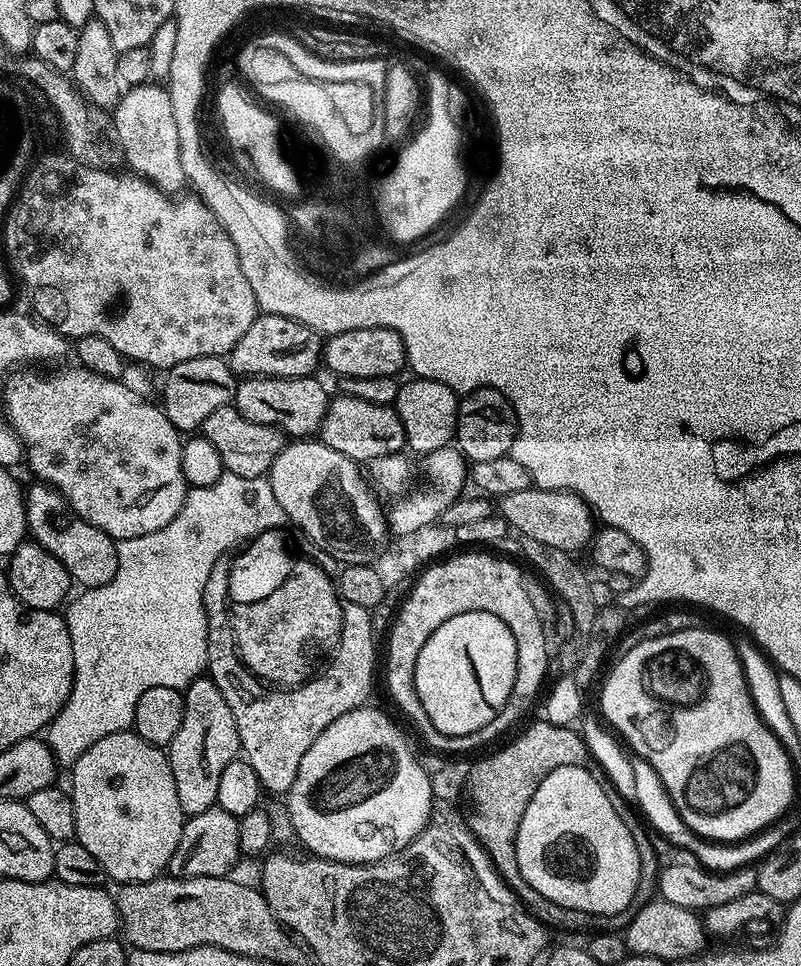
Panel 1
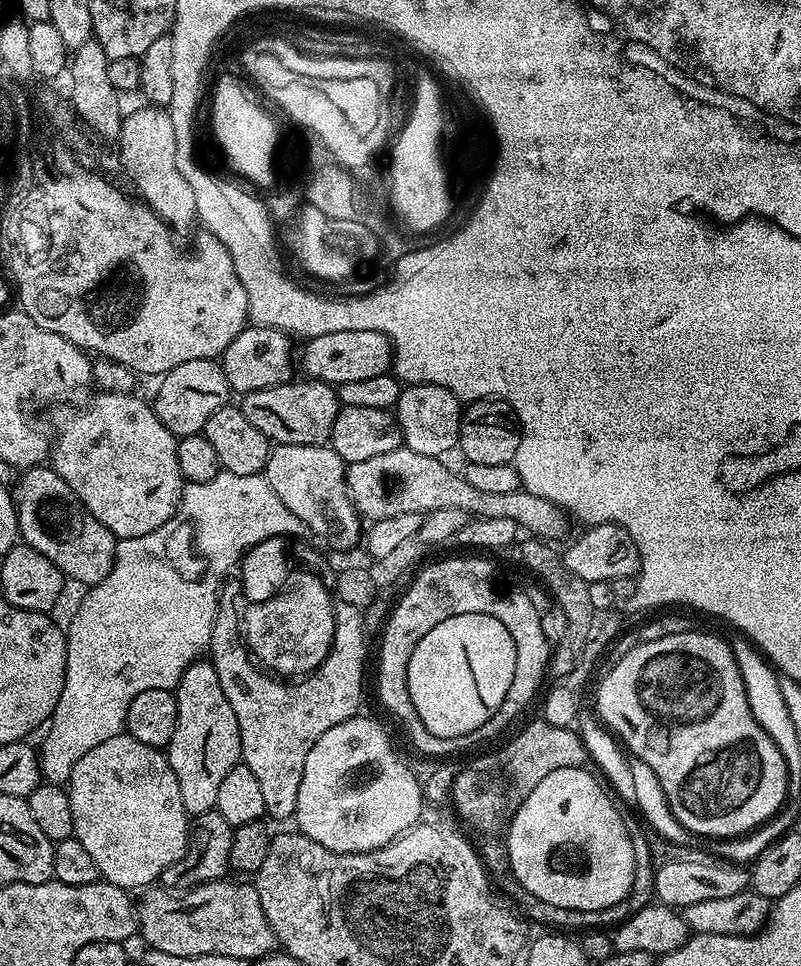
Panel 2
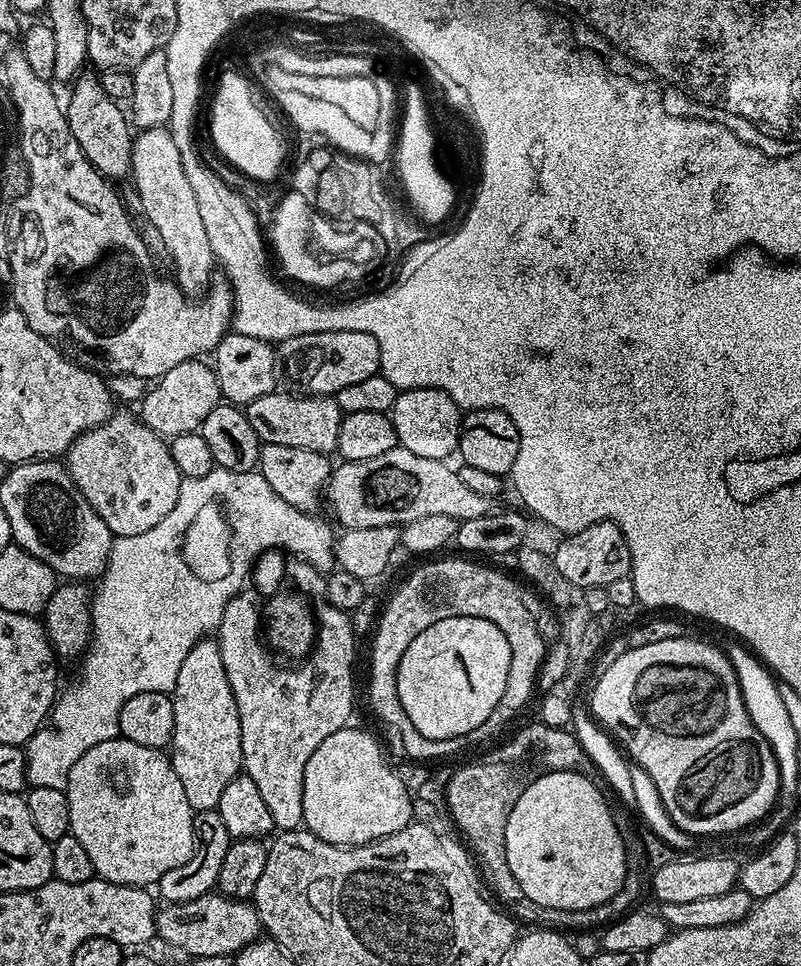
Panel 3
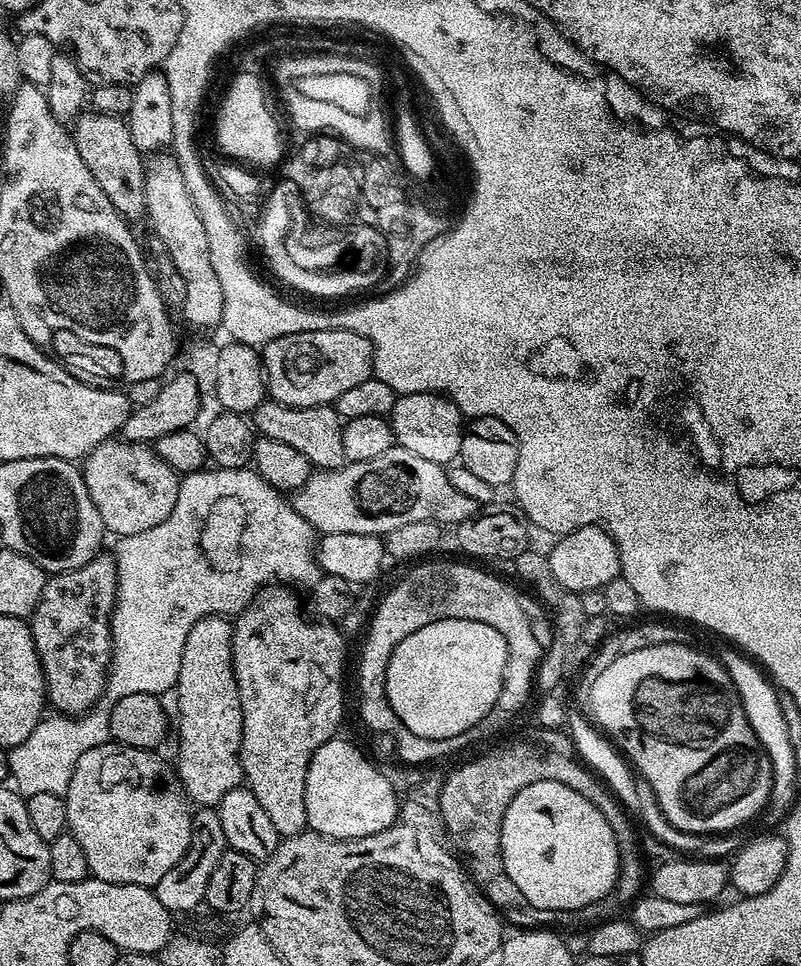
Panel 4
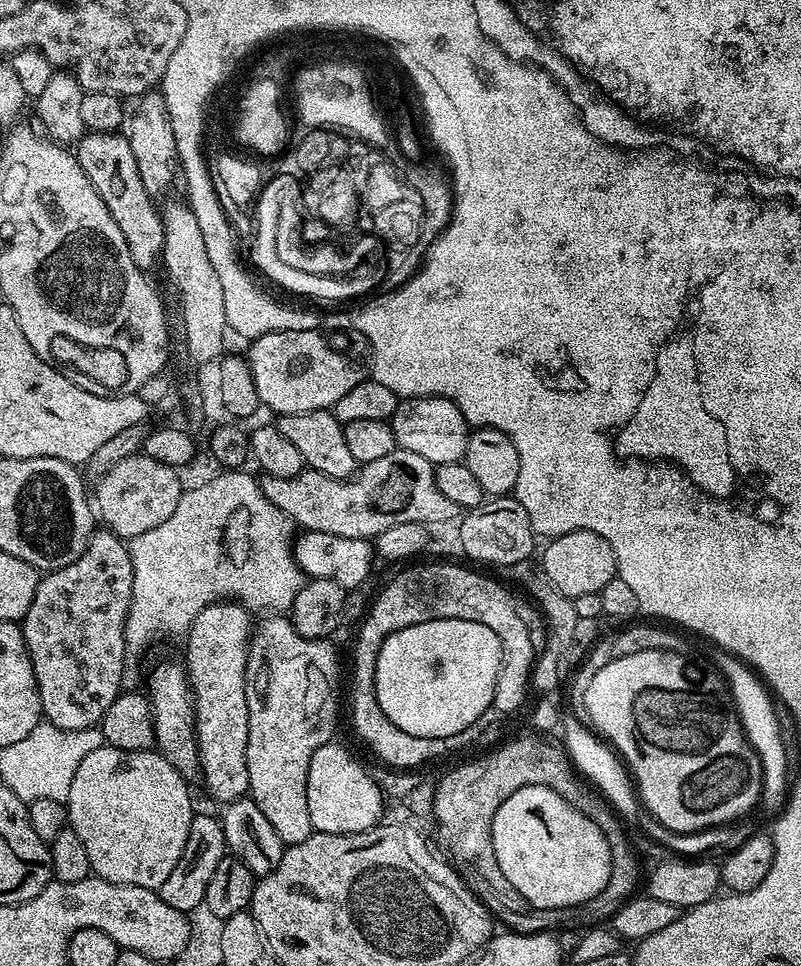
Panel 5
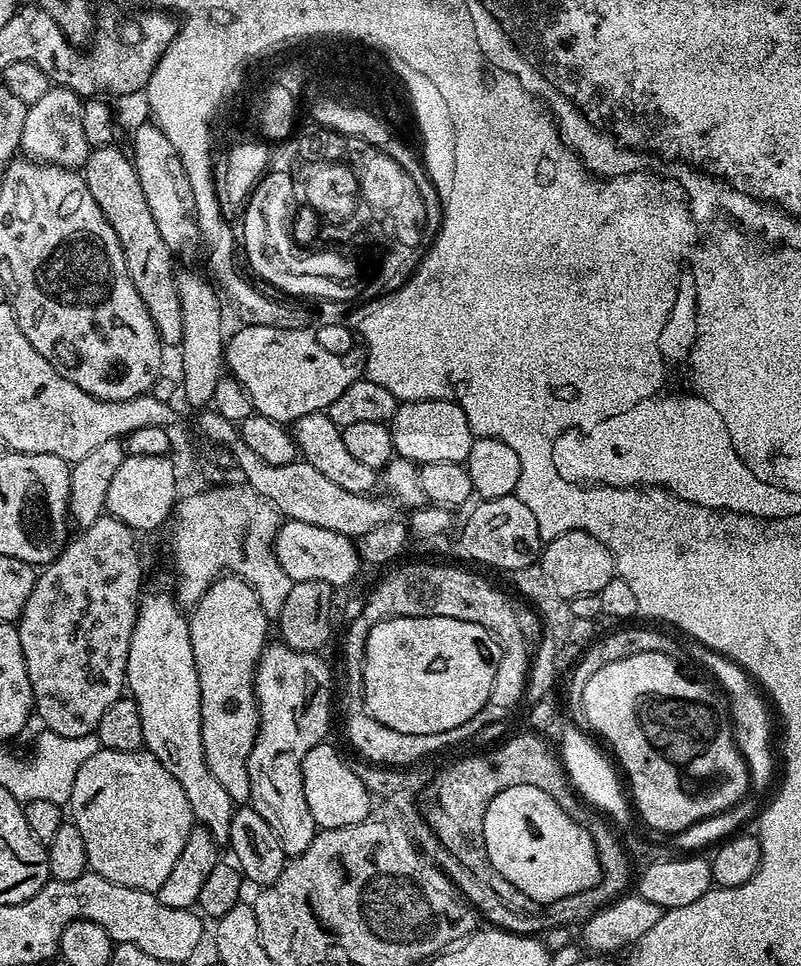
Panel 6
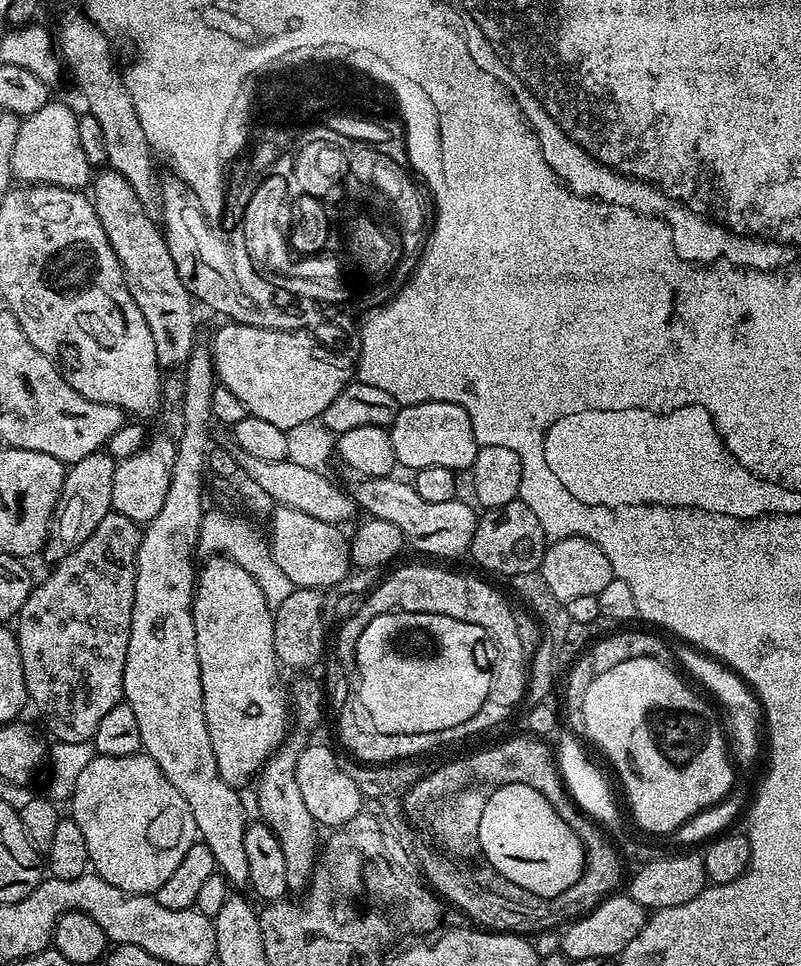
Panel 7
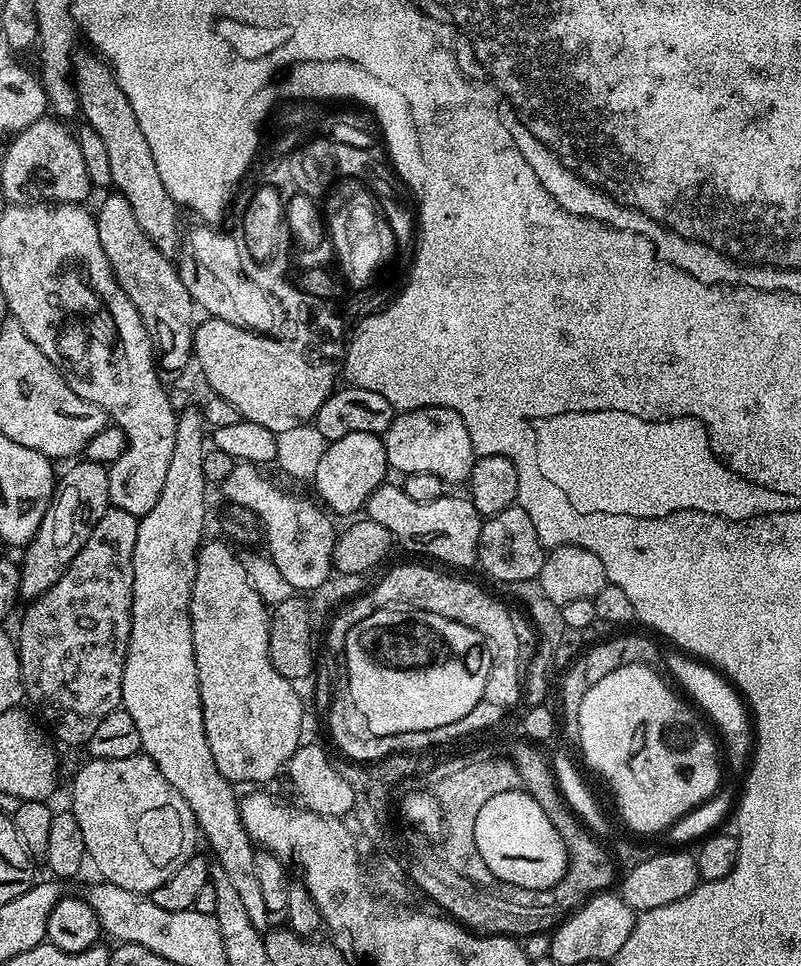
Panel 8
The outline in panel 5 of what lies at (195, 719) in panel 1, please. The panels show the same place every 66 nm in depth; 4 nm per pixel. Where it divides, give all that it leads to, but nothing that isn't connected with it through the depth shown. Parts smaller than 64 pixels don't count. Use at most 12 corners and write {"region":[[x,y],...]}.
{"region":[[239,602],[206,606],[182,663],[204,788],[248,796],[246,658]]}

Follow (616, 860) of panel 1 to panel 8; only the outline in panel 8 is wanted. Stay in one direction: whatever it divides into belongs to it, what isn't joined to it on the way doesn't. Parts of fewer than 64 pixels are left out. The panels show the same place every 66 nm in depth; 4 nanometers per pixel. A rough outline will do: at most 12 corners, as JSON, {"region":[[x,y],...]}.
{"region":[[501,790],[470,830],[499,883],[553,888],[568,869],[557,821]]}

